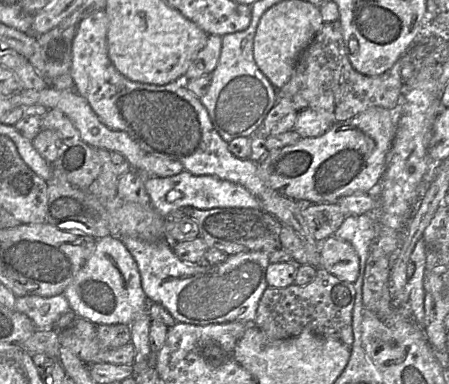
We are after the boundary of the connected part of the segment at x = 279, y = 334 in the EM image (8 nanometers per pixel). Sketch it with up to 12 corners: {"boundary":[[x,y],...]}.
{"boundary":[[323,268],[267,287],[254,325],[270,340],[310,332],[353,344],[354,283]]}

